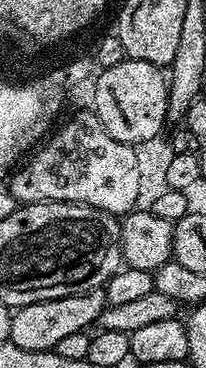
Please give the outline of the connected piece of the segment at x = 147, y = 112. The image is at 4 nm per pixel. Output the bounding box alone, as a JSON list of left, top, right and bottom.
[91,59,168,146]

